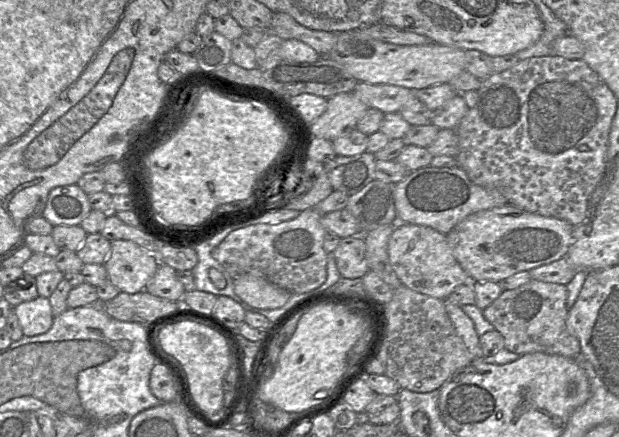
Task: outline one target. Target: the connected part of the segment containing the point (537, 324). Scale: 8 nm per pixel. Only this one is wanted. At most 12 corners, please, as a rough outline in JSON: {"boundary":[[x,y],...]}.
{"boundary":[[530,280],[482,310],[519,356],[575,358],[566,285]]}

